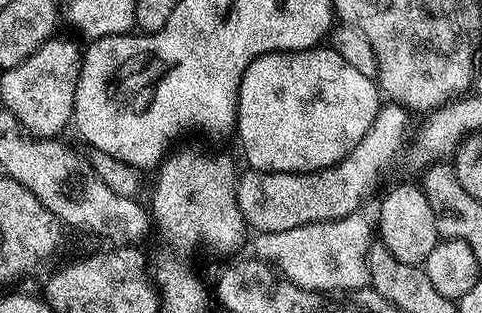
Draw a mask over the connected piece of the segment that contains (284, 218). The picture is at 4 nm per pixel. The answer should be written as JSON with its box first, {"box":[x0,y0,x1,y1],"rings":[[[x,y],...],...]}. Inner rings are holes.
{"box":[236,104,409,234],"rings":[[[397,104],[381,105],[374,116],[374,124],[354,144],[351,152],[332,166],[311,170],[309,174],[290,172],[266,172],[245,169],[236,184],[236,198],[245,223],[261,234],[286,232],[290,228],[302,228],[306,224],[333,222],[357,213],[360,206],[376,190],[384,173],[396,162],[404,150],[404,137],[408,134],[409,111]]]}

